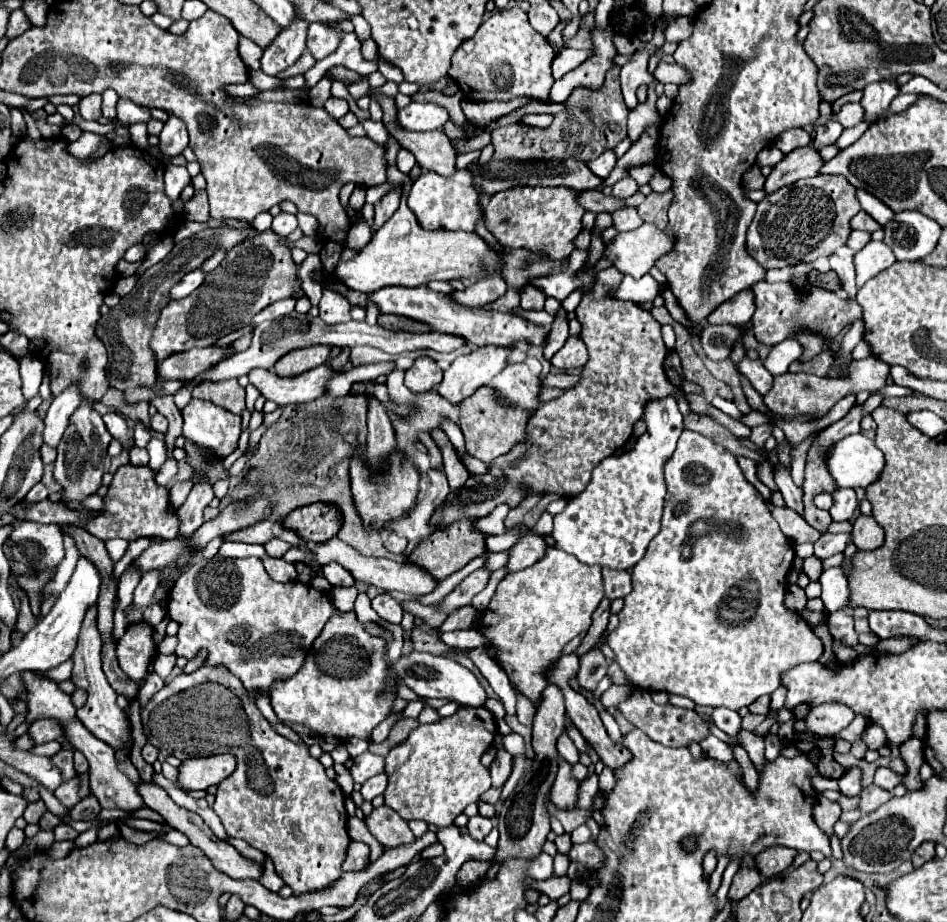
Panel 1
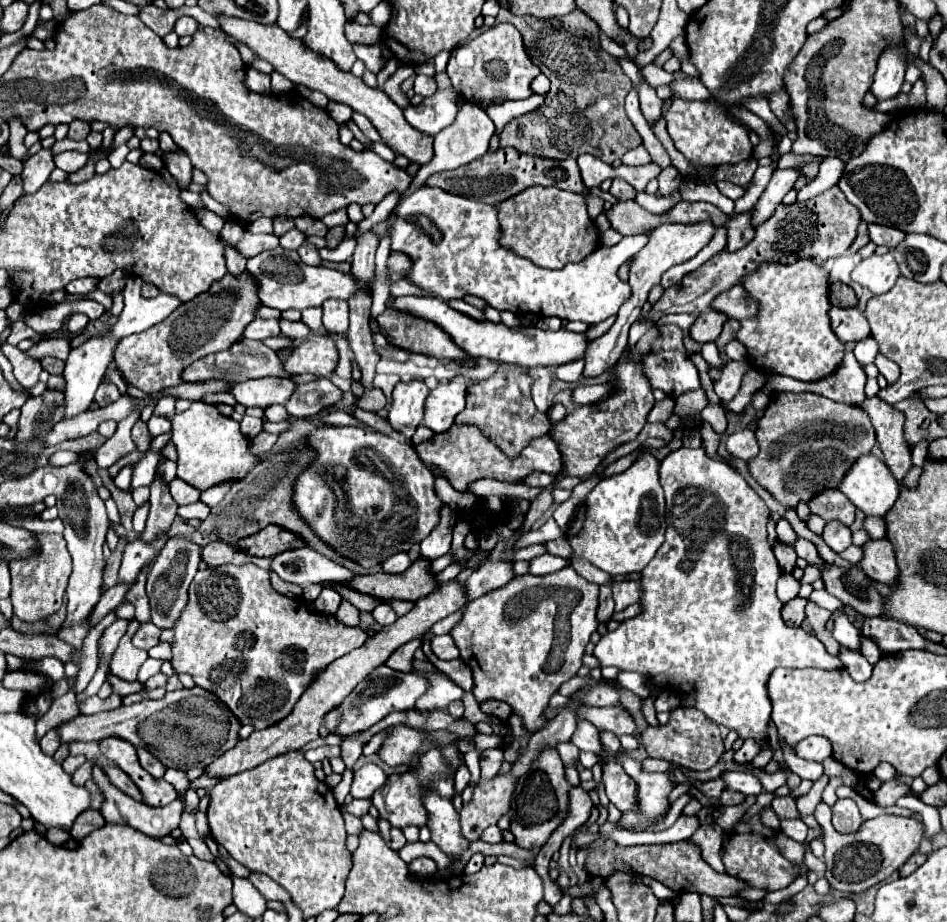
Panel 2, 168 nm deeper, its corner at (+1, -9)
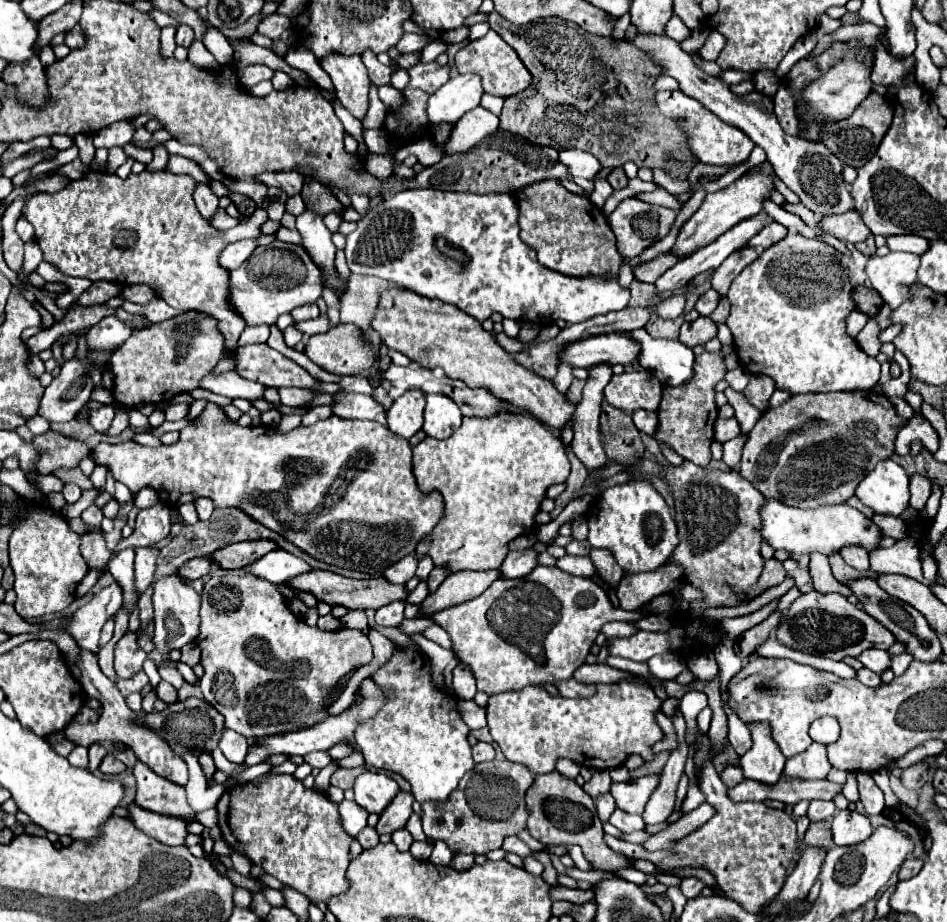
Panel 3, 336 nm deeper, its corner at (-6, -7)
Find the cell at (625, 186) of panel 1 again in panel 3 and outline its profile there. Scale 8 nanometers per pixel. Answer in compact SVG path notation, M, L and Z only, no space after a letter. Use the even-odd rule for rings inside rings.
M616 167L616 169L612 169L612 173L606 177L606 181L612 185L612 189L624 189L626 183L628 183L628 177L626 177L626 173L624 173L622 167Z

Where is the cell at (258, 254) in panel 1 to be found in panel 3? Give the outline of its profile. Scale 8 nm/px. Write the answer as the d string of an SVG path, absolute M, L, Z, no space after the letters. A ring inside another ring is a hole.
M186 311L174 319L154 323L134 333L110 357L110 371L114 375L114 403L124 409L136 409L144 403L166 403L178 393L196 389L200 377L204 377L204 373L210 373L222 357L224 337L220 337L214 317Z

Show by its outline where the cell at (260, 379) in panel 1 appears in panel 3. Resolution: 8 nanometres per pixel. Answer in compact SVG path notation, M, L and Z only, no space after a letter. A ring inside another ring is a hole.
M228 371L228 373L206 373L200 379L200 389L206 389L210 393L218 393L230 399L242 397L242 399L258 399L264 395L264 385L256 385L254 381L244 381L244 377L240 377L236 371Z

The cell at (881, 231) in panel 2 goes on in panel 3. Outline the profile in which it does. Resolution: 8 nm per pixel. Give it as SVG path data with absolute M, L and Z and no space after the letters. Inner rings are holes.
M888 237L888 247L892 251L908 251L914 255L922 255L930 249L930 241L924 237Z

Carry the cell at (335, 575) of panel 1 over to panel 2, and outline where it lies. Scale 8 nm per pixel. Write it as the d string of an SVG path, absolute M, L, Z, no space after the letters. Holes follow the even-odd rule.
M323 589L321 595L315 599L315 609L321 611L323 615L335 615L337 607L341 603L341 595L335 589Z

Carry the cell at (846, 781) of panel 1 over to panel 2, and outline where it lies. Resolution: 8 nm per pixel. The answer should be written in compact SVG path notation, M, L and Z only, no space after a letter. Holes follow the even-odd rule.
M839 799L833 805L833 827L839 833L853 833L863 823L853 799Z

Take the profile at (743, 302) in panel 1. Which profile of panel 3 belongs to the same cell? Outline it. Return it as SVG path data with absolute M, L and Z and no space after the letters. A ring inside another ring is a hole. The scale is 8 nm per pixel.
M698 317L692 323L684 323L680 327L680 341L688 347L704 345L708 339L716 337L716 323L710 317Z

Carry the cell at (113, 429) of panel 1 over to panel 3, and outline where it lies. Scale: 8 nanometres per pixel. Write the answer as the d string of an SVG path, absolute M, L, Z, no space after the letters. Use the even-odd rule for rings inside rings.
M104 405L100 409L92 409L88 413L88 423L98 431L98 433L106 433L106 429L110 427L114 417L114 407L112 405Z

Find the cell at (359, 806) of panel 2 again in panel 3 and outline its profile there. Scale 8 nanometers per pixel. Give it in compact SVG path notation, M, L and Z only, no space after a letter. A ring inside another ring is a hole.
M342 801L338 805L338 813L340 813L340 825L350 837L356 837L366 827L368 813L364 813L364 809L360 809L354 801Z

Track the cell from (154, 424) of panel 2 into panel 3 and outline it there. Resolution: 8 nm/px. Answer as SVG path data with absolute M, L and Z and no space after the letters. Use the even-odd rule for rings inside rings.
M188 403L170 405L170 407L166 409L166 419L168 419L168 421L180 421L180 419L184 419L184 417L188 415L188 409L190 409Z

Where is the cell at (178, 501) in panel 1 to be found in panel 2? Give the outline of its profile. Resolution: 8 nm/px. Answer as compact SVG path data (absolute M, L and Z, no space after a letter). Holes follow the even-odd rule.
M165 533L165 535L155 535L155 539L151 539L153 543L147 543L147 541L141 543L141 539L127 543L125 553L123 553L123 563L121 563L121 569L119 569L119 583L135 581L135 577L141 573L143 563L147 567L159 555L167 537L169 535Z

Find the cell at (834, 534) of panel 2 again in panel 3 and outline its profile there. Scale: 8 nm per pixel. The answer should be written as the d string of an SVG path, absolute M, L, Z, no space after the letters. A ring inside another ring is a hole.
M854 545L852 549L844 549L844 553L840 553L840 555L842 555L842 559L844 559L850 567L854 567L854 569L860 571L860 573L864 573L864 571L870 569L868 553L864 553L864 549L860 549L858 545Z

